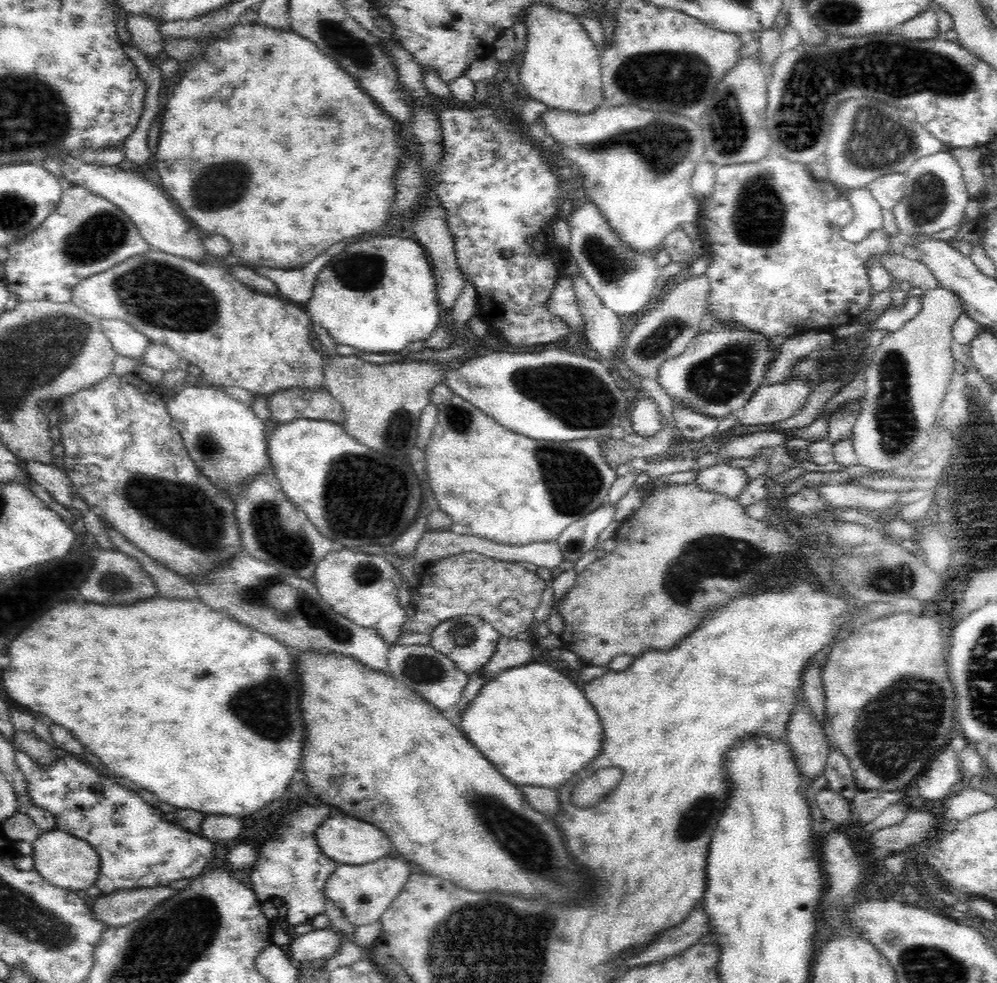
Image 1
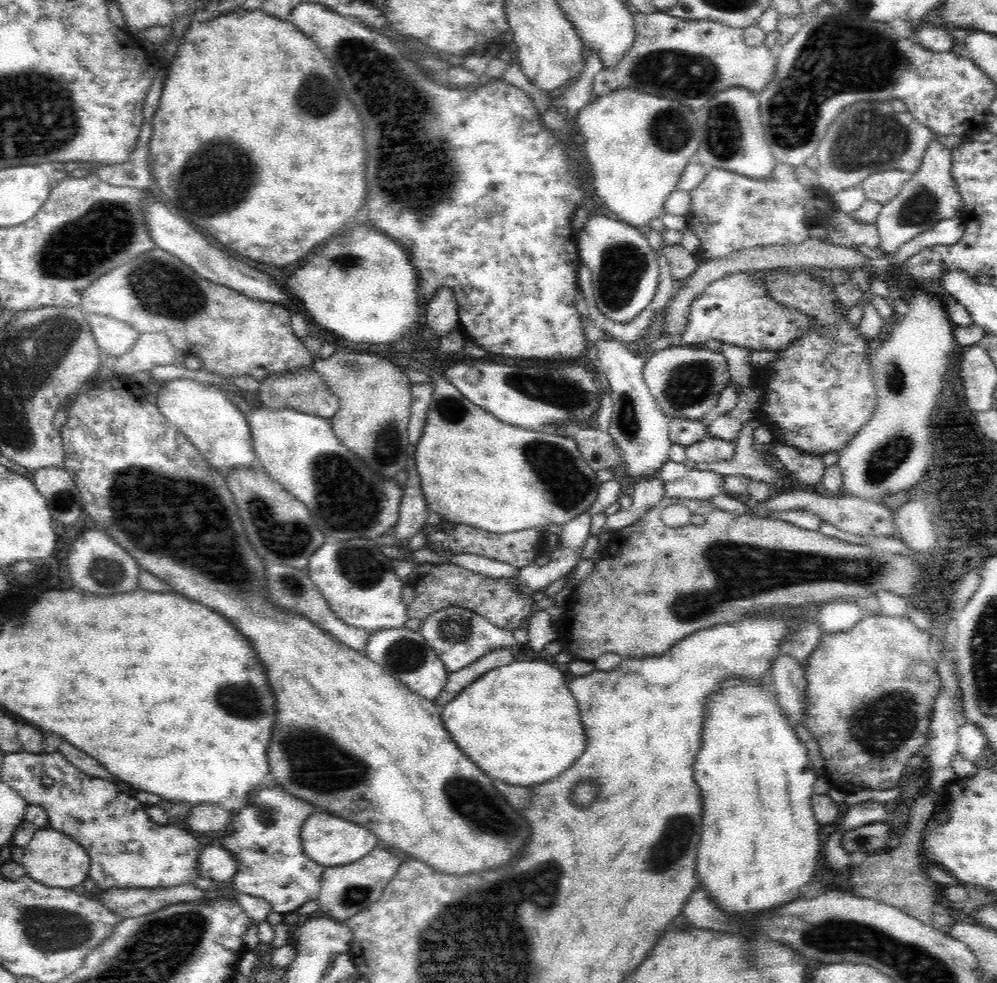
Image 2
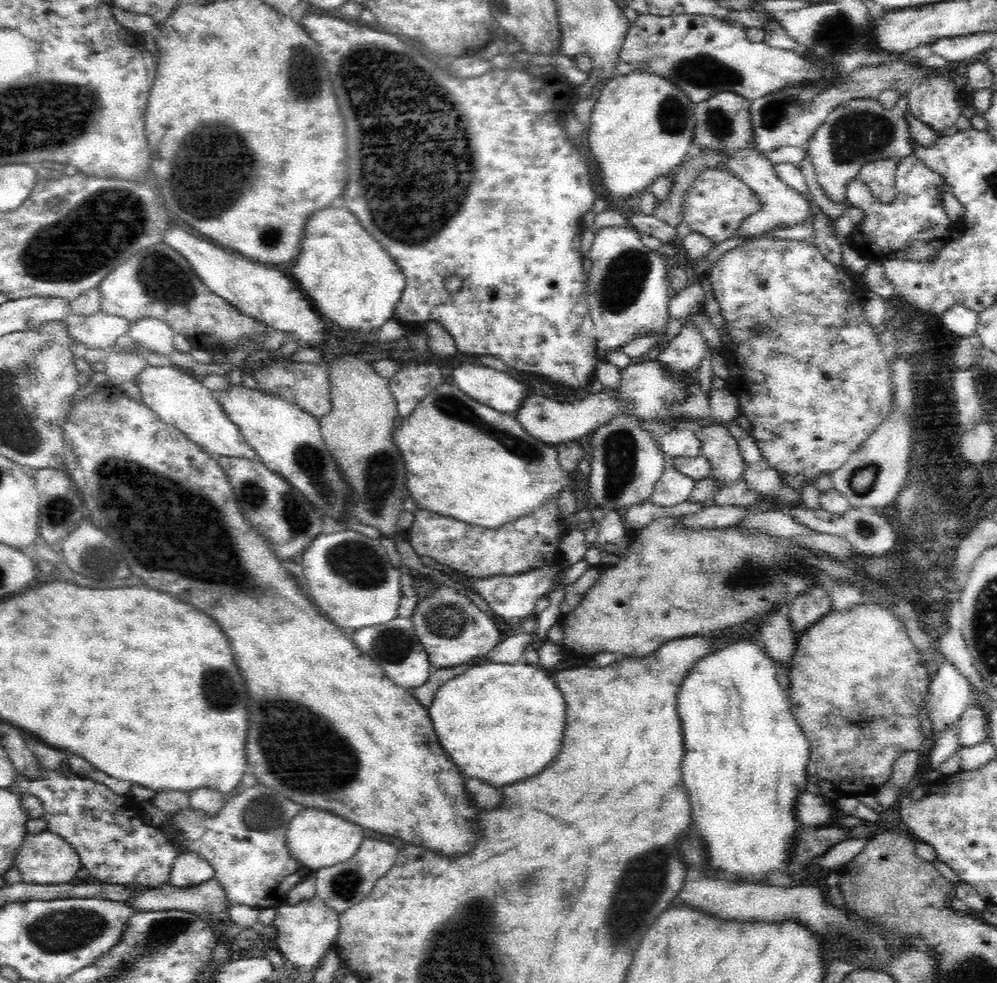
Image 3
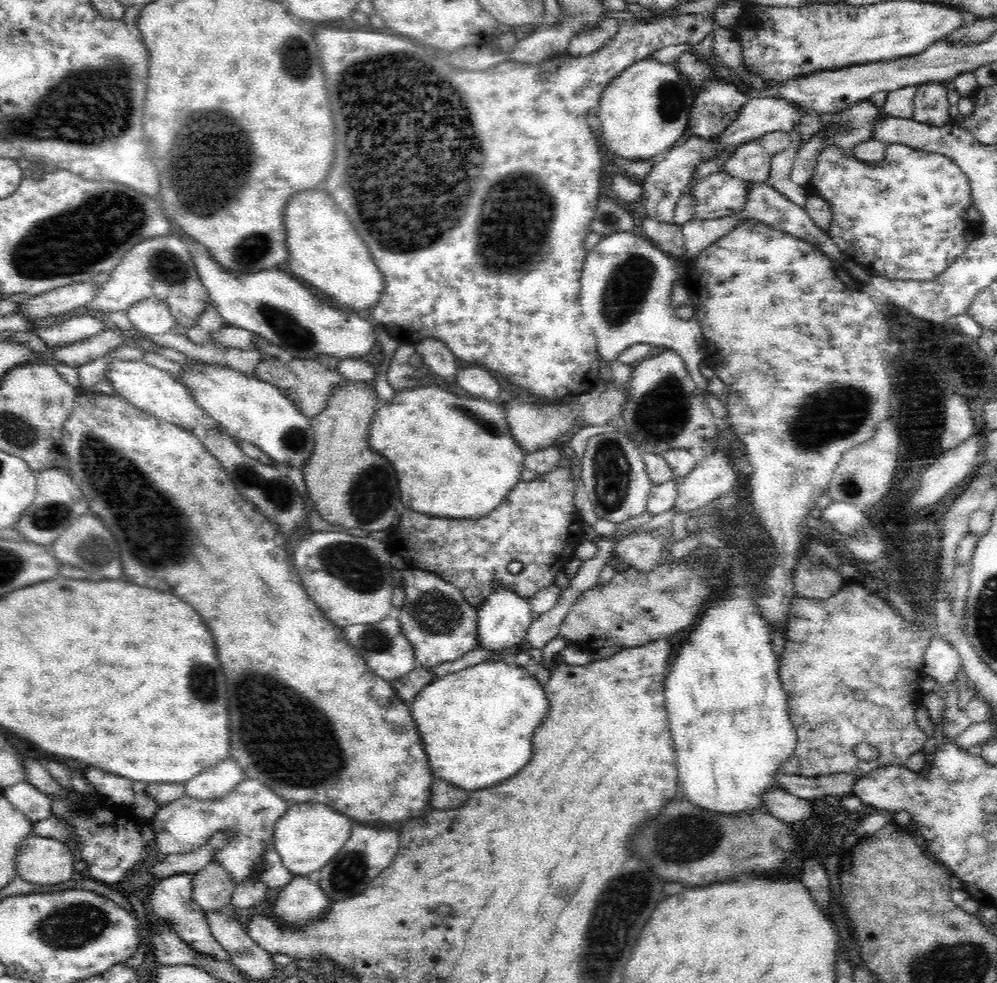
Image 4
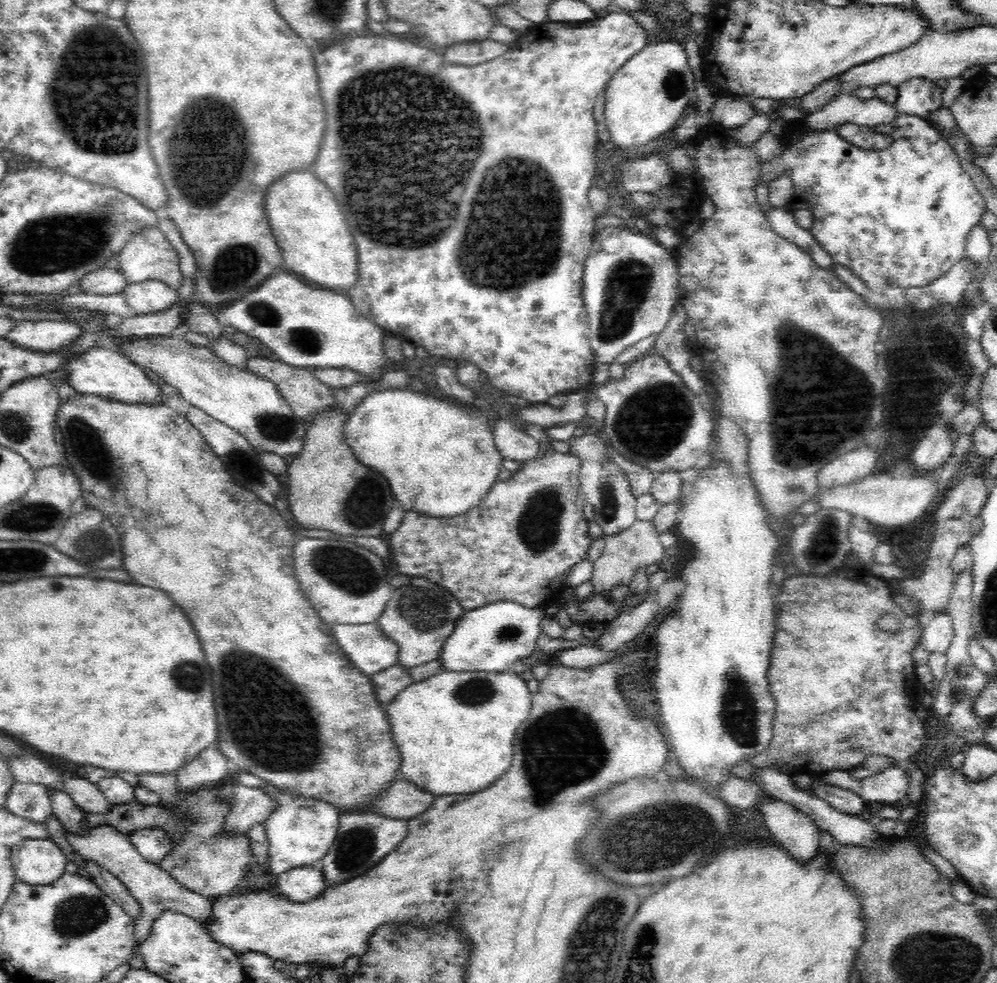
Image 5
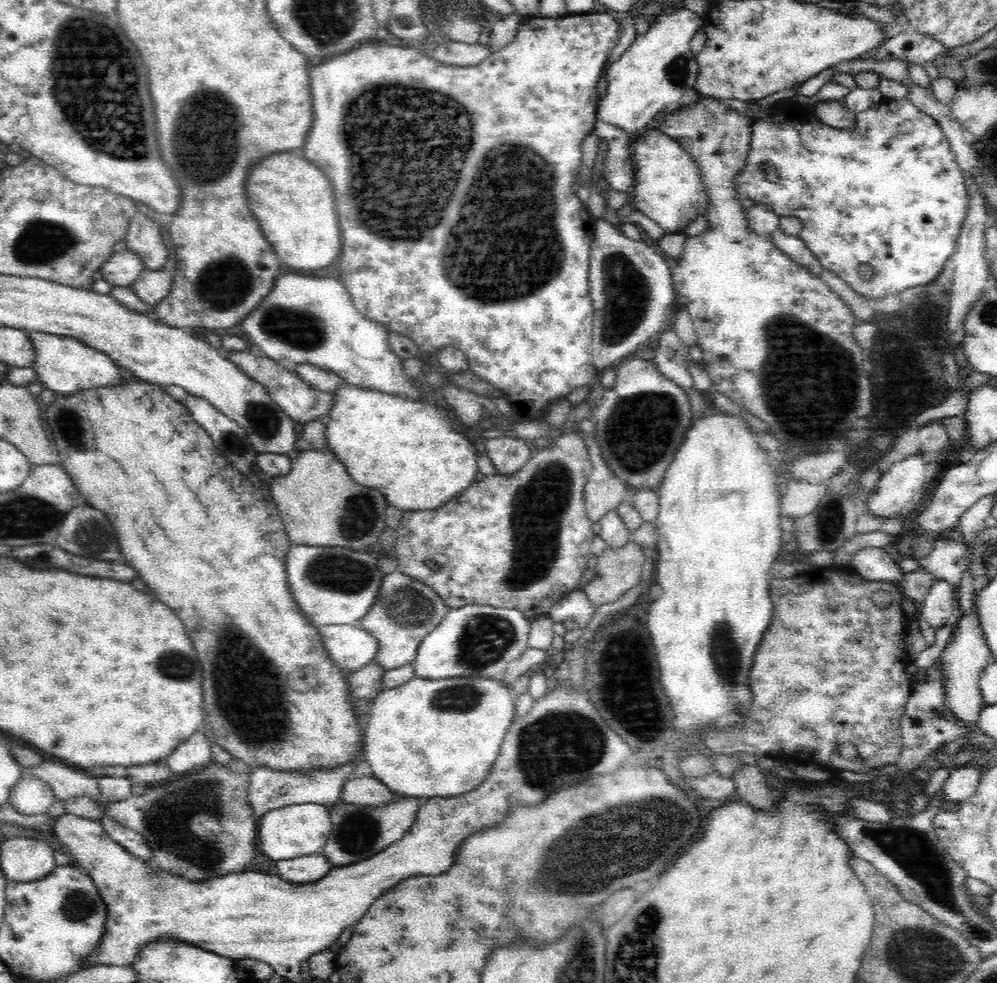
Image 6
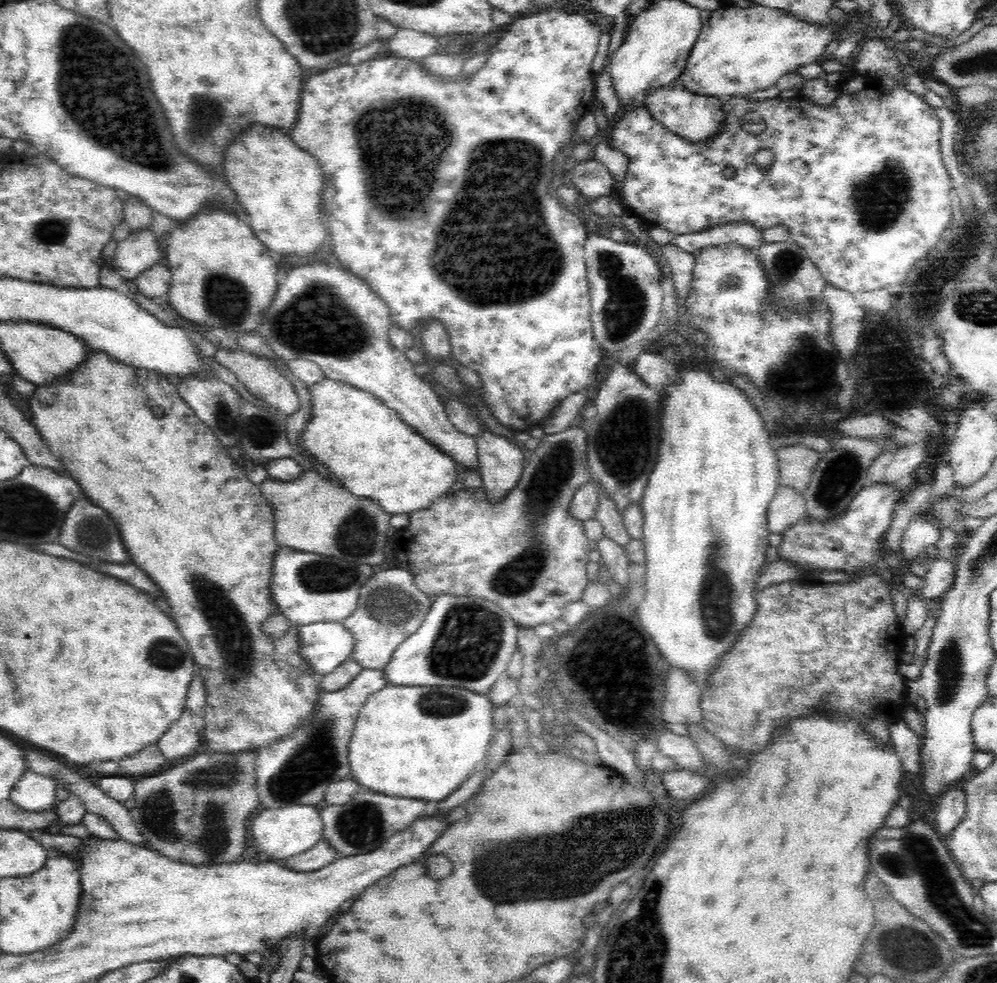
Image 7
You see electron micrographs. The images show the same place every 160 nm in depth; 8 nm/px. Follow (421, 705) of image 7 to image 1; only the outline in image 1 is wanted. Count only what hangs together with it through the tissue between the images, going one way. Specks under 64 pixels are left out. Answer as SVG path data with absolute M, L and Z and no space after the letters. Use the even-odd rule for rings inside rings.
M530 662L504 670L490 679L462 712L459 726L483 756L491 764L496 764L499 772L512 780L514 785L524 787L556 789L566 784L600 754L604 744L604 728L592 701L572 678L568 678L566 670L554 669L544 663Z

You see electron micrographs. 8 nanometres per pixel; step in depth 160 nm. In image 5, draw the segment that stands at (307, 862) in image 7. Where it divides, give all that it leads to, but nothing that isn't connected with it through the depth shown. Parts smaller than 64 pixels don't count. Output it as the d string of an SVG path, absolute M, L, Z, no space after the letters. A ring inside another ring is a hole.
M317 864L286 870L277 878L280 895L292 902L317 900L326 890L326 880Z

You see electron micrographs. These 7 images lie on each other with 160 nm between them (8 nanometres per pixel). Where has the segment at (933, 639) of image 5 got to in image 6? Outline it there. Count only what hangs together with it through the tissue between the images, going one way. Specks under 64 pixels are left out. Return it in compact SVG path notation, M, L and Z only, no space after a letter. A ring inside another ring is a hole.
M946 580L936 581L938 582L926 594L920 607L921 614L925 616L926 622L929 622L928 626L931 626L934 632L940 630L954 613L954 586Z

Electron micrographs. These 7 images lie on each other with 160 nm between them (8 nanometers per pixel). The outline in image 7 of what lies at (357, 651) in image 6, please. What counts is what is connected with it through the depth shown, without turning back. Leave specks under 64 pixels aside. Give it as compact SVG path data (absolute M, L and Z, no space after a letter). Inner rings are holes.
M314 623L298 627L300 655L320 677L350 660L356 639L344 623Z

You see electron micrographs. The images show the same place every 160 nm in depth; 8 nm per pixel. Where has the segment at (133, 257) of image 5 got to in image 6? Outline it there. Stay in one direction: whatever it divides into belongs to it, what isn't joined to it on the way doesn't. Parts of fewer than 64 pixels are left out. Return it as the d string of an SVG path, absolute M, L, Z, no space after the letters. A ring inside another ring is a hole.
M140 212L132 216L125 236L127 250L140 257L145 270L160 271L168 260L168 247L163 241L159 224Z

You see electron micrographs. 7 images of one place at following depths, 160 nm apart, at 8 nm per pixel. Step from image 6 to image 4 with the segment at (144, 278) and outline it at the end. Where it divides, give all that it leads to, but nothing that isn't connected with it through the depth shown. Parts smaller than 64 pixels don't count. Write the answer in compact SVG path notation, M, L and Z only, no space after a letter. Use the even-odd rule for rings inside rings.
M158 299L141 301L132 306L126 314L133 330L143 336L168 333L171 329L177 328L178 324L168 305Z

